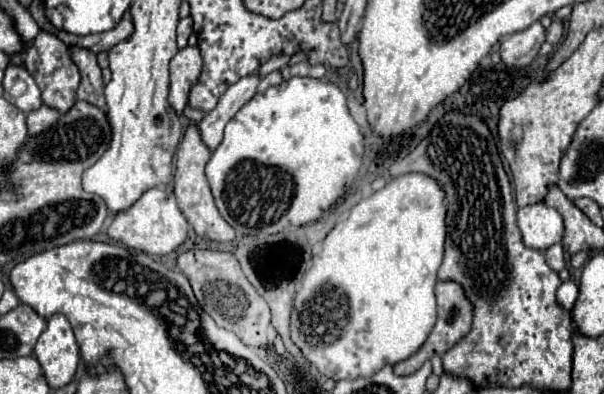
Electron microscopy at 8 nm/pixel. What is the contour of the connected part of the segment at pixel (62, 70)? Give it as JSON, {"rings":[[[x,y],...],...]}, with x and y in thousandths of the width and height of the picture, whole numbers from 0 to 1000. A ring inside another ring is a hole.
{"rings":[[[65,79],[55,114],[41,135],[41,170],[55,190],[61,221],[68,226],[68,251],[71,251],[71,226],[75,226],[75,256],[71,256],[75,266],[98,277],[101,287],[108,287],[108,282],[114,282],[114,272],[121,272],[124,231],[131,221],[131,180],[127,180],[127,170],[121,170],[121,155],[114,150],[114,124],[104,104],[98,104],[91,89],[84,89],[78,79]]]}

